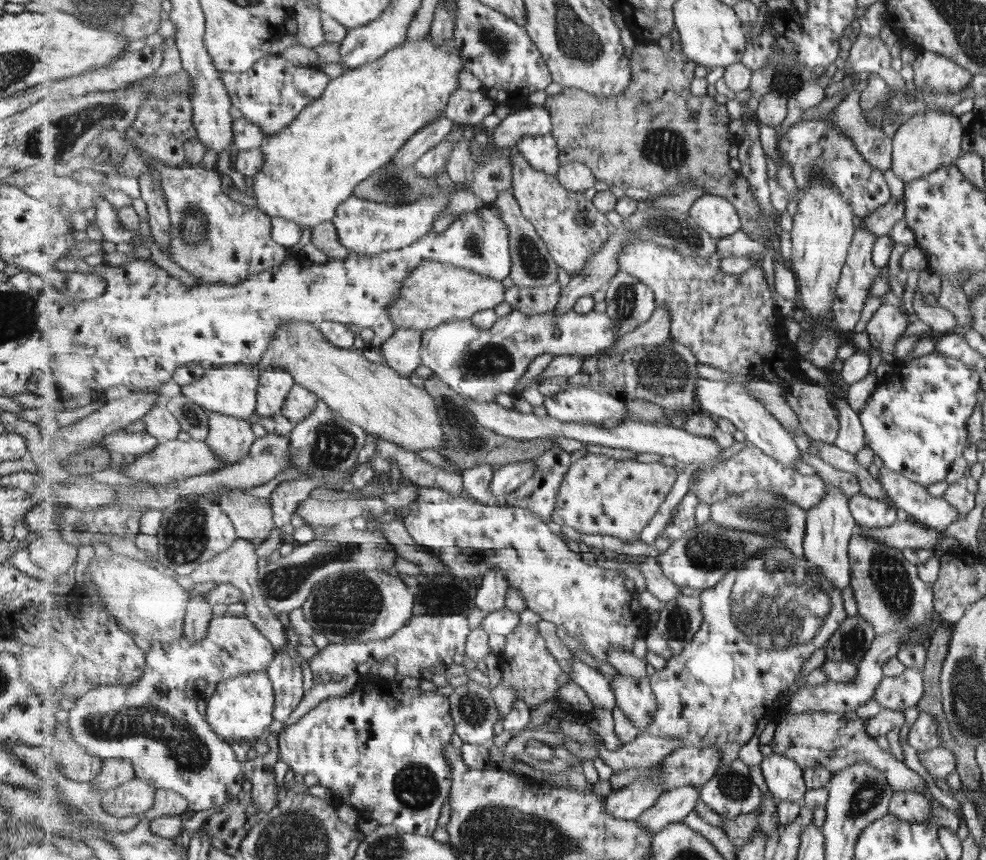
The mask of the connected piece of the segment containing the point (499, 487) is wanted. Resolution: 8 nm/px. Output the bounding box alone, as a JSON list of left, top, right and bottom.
[490,459,535,496]

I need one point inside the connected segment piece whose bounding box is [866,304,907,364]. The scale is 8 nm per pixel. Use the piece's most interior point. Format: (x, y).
(887, 325)

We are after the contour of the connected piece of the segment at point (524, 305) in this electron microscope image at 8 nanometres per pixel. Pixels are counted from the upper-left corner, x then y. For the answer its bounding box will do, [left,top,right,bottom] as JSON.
[505,280,563,316]

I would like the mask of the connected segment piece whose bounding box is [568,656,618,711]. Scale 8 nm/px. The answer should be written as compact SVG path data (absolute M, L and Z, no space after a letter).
M574 656L573 666L569 667L571 667L568 671L570 679L583 688L594 707L602 707L611 711L618 707L610 680L605 678L599 670L587 666Z

